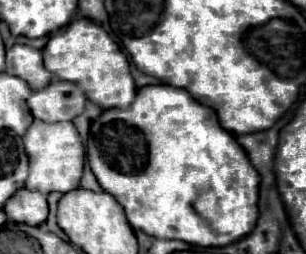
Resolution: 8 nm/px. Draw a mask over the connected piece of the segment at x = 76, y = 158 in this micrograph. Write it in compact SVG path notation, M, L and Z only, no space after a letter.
M33 120L33 126L29 126L23 136L23 144L29 156L29 178L25 182L27 190L37 190L41 194L49 194L55 190L65 194L79 188L85 164L85 148L73 122L47 124L41 120Z

